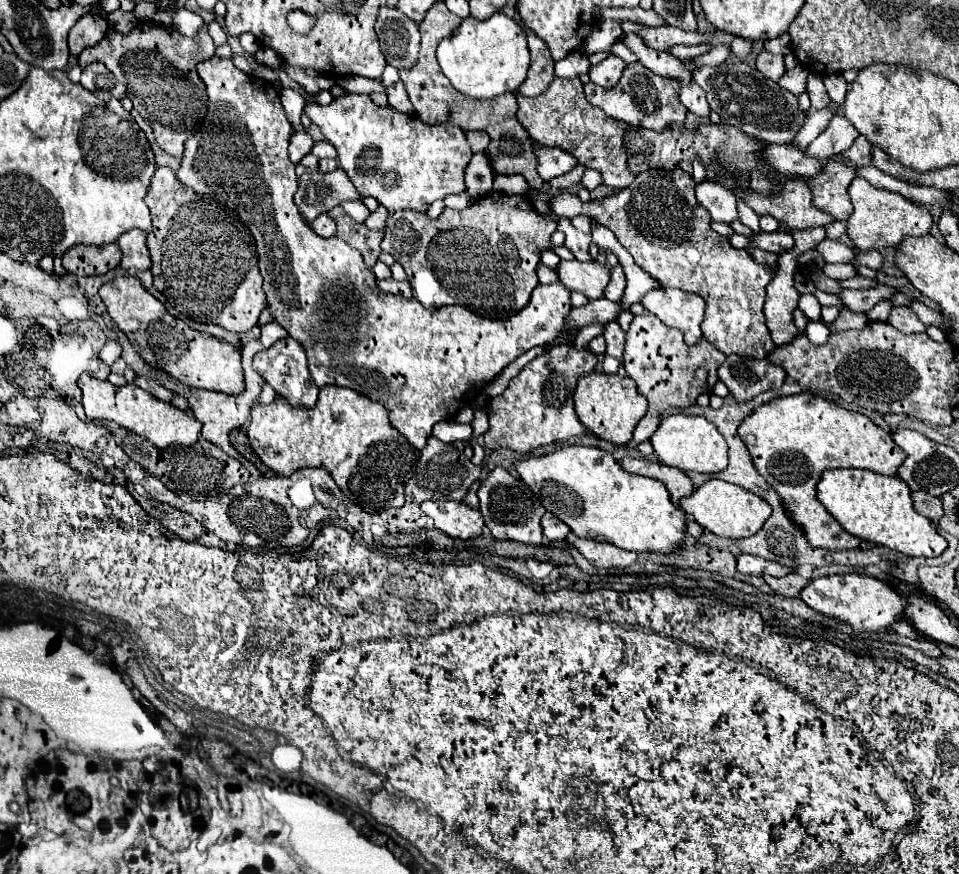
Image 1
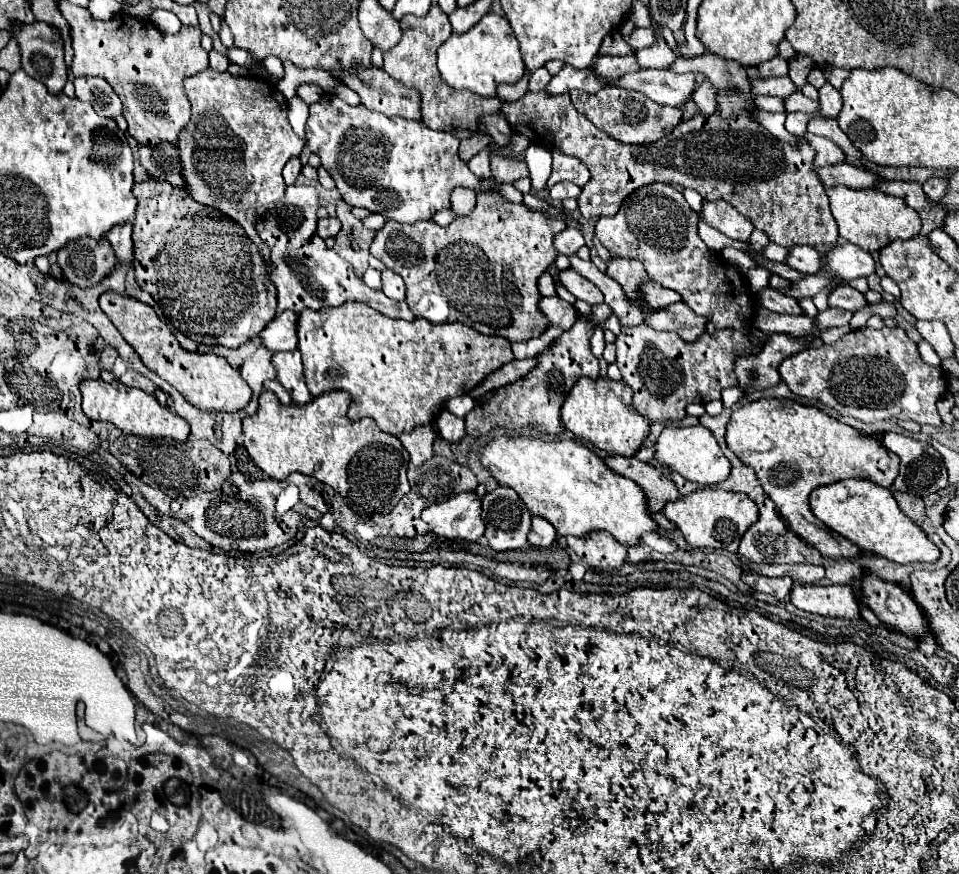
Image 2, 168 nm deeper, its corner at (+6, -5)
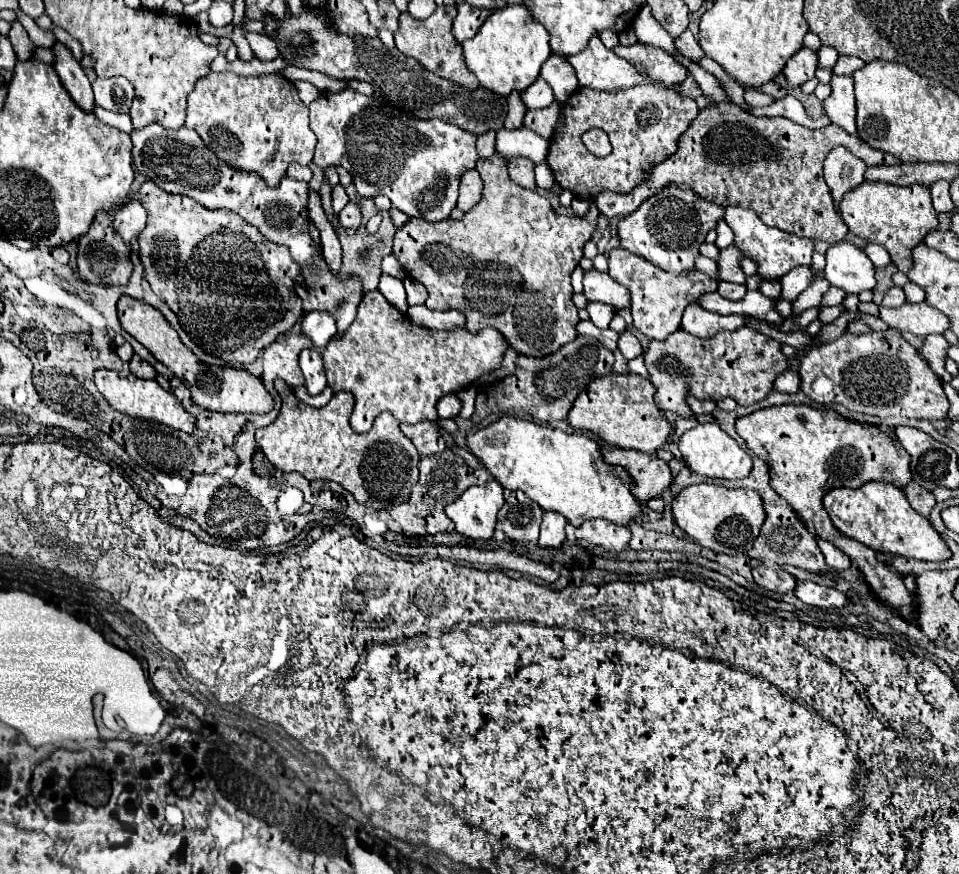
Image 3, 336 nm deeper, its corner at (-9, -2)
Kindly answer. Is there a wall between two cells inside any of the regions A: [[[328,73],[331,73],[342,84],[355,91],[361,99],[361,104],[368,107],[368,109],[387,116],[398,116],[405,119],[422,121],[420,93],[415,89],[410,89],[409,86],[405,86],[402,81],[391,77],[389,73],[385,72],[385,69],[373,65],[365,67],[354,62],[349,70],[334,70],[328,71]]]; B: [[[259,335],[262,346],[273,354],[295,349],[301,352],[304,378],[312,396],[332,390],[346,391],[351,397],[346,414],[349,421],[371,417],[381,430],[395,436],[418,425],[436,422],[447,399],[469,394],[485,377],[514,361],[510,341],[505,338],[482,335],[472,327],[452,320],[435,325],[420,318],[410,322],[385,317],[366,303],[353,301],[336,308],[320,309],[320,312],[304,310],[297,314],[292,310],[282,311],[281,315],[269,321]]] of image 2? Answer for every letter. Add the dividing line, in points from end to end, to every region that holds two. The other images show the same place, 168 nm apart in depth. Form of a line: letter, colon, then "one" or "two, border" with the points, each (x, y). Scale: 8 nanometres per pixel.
A: one
B: two, border (298, 314), (296, 328), (298, 348)

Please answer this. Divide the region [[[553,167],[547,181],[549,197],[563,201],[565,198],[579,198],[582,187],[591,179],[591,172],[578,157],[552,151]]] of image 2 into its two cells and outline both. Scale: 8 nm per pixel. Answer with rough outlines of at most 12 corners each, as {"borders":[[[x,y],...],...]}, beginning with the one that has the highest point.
{"borders":[[[552,151],[548,189],[564,181],[582,188],[591,172],[578,157]],[[568,181],[548,189],[549,197],[559,201],[579,198],[582,188]]]}

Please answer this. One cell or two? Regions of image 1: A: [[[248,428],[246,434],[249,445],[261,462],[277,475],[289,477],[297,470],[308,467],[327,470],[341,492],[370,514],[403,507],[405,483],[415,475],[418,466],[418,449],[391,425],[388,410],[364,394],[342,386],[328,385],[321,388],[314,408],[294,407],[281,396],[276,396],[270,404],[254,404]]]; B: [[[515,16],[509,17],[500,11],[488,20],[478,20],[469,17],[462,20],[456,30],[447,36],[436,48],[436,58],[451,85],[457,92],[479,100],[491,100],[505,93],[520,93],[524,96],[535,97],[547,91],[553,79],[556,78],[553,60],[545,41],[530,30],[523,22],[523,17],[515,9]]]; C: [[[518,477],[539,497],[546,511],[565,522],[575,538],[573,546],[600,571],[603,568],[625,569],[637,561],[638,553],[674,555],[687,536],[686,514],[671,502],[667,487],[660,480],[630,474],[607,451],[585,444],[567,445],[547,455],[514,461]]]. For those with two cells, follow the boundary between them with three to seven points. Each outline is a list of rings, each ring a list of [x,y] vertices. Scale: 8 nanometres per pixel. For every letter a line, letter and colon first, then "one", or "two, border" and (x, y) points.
A: one
B: two, border (512, 17), (526, 36), (529, 52), (529, 64), (525, 79), (518, 87), (518, 92)
C: two, border (578, 538), (607, 541), (623, 549), (638, 552)

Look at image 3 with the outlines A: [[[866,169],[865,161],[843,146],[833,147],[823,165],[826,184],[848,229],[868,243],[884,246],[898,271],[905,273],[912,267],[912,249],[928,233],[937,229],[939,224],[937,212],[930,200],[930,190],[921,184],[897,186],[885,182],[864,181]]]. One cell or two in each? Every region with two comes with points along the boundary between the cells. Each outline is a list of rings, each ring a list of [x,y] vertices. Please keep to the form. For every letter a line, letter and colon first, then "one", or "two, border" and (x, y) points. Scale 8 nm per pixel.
A: two, border (864, 181), (850, 189), (841, 198), (838, 203), (839, 208)

